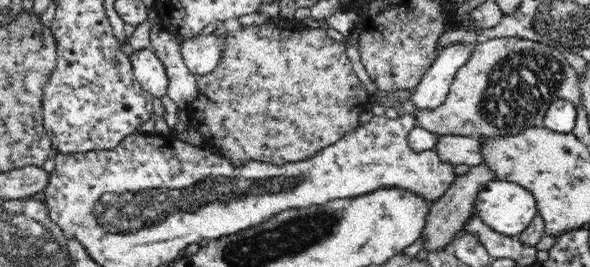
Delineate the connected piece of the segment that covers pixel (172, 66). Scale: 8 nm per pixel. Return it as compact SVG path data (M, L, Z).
M155 24L150 31L150 48L160 57L165 66L169 85L167 94L180 109L186 108L198 96L197 76L190 73L185 65L181 45L163 30L163 26Z

